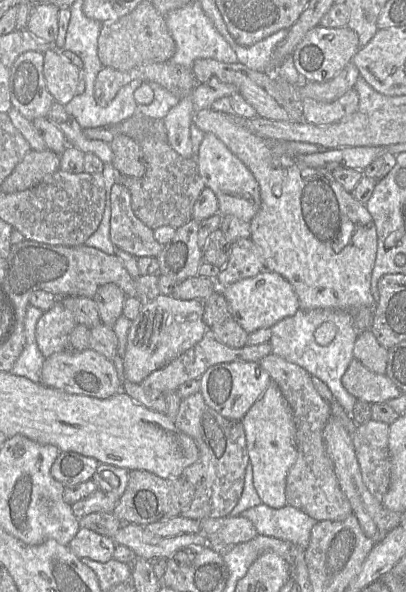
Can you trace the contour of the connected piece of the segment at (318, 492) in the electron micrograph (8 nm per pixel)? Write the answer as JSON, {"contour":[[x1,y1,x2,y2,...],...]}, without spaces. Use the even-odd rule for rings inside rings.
{"contour":[[273,353,260,360,272,381,282,391,294,417,297,459,286,478,286,505,292,506,318,521,342,521,353,514,352,507,342,492,334,464,328,456,323,440,323,430,331,417,329,404,314,387,311,375,297,364]]}

